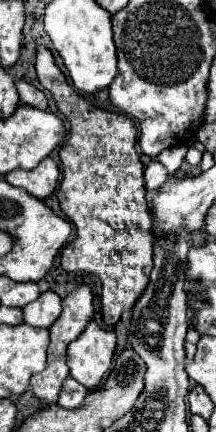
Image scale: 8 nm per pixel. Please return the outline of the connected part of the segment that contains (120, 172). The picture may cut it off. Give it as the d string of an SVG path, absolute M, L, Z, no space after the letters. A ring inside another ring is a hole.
M43 45L37 47L37 61L35 61L35 71L37 71L37 79L39 83L53 95L55 99L55 105L59 107L59 111L67 117L69 121L69 133L67 133L67 139L65 143L61 145L59 149L59 159L63 163L63 179L61 179L61 185L59 185L59 191L57 191L57 199L59 199L59 205L61 205L61 211L65 213L65 217L75 225L75 239L63 249L61 253L61 267L65 271L85 271L85 273L93 273L101 279L101 285L103 285L103 293L101 293L101 311L103 311L103 321L107 325L115 325L119 319L121 319L121 313L123 311L129 311L133 309L135 301L139 299L139 295L145 291L147 283L149 283L149 273L151 273L151 267L153 267L153 243L155 243L155 237L151 233L153 229L153 217L151 217L151 211L147 207L147 201L145 201L145 181L143 181L143 165L139 161L139 155L135 151L135 141L137 141L137 125L133 123L131 117L127 117L125 113L113 113L113 111L105 111L105 109L99 109L97 105L93 105L91 101L87 101L85 97L81 97L67 81L65 81L65 75L61 73L61 69L55 65L55 59L51 55L51 51Z

